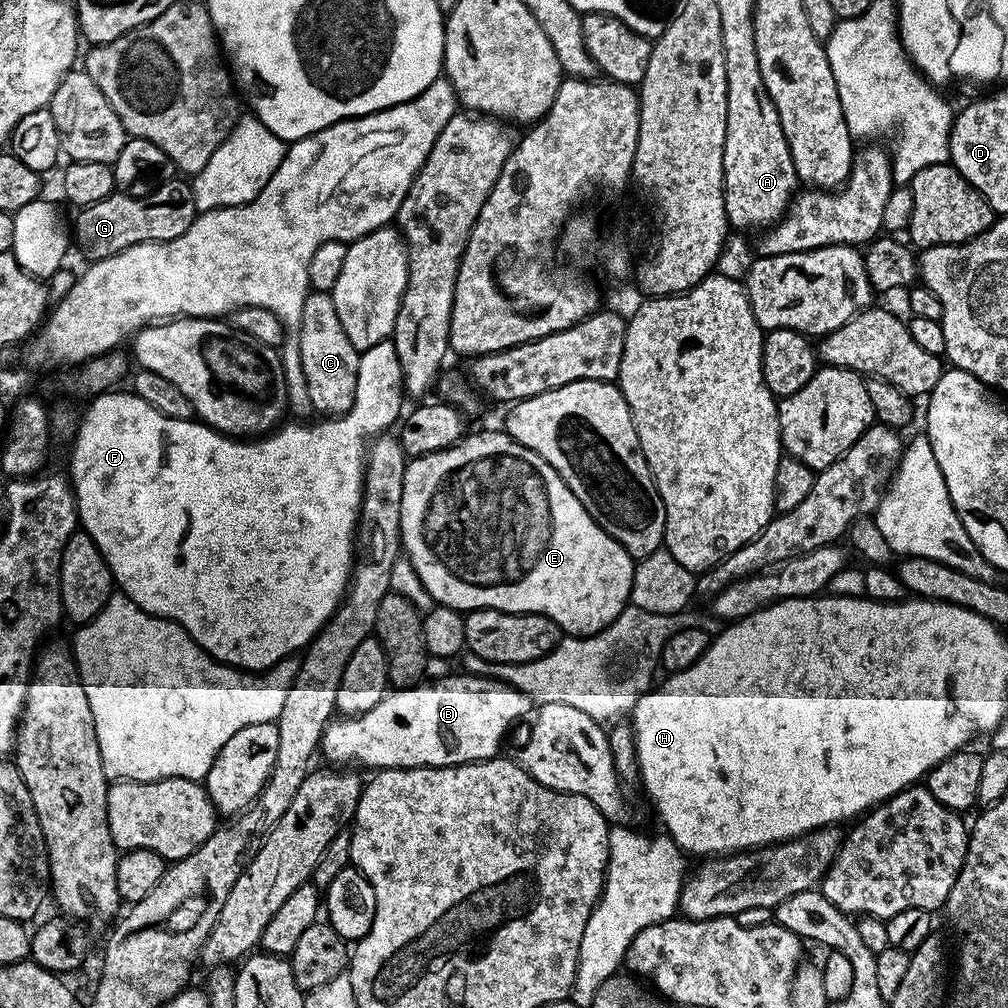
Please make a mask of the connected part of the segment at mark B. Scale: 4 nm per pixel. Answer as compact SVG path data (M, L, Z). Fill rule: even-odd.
M463 674L444 676L433 684L421 682L412 688L389 691L370 710L360 716L344 716L333 719L320 740L319 751L332 766L359 766L361 769L383 770L385 768L452 768L455 764L474 764L478 760L490 760L497 755L504 735L515 720L531 713L532 697L486 676Z

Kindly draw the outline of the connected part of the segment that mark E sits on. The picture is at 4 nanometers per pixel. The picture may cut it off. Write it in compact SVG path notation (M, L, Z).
M503 430L497 432L476 432L465 435L457 444L446 450L438 450L434 454L414 456L409 459L406 466L406 478L402 486L402 510L400 511L400 542L403 555L418 572L418 578L422 578L422 586L430 590L433 601L437 605L454 608L461 614L472 612L476 608L497 608L503 612L537 612L546 618L550 618L560 627L561 633L568 636L592 636L595 632L601 632L603 628L623 608L629 607L632 595L632 573L634 561L630 553L606 530L594 522L594 518L574 498L574 494L562 482L562 478L534 450L518 443L513 436Z

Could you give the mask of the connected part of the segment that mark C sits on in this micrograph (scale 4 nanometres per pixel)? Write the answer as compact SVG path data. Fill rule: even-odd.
M309 291L302 306L300 353L302 370L306 373L306 390L310 390L313 409L328 418L350 411L358 386L360 353L350 344L329 293Z

